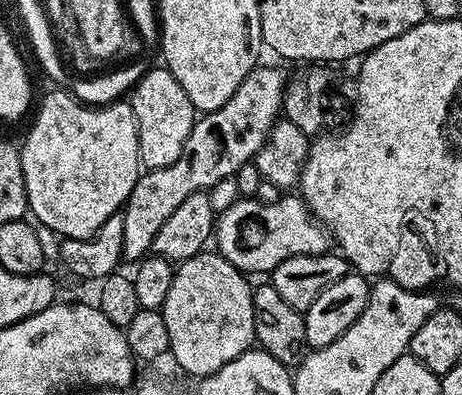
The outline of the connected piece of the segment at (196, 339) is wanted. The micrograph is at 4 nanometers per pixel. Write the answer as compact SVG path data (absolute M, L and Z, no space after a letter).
M204 251L178 262L169 295L165 295L162 315L165 327L169 327L170 356L195 379L202 379L213 371L221 371L225 363L237 359L256 344L255 312L253 311L253 285L233 263L229 263L218 251Z

